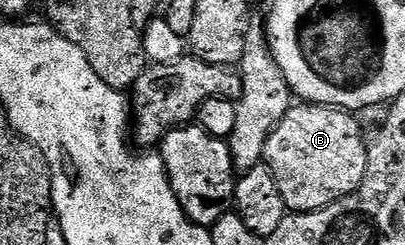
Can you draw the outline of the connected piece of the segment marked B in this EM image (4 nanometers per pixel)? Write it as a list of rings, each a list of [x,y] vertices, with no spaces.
[[[294,104],[266,140],[263,165],[274,172],[289,212],[324,210],[353,194],[366,176],[368,142],[355,113],[339,106]]]

